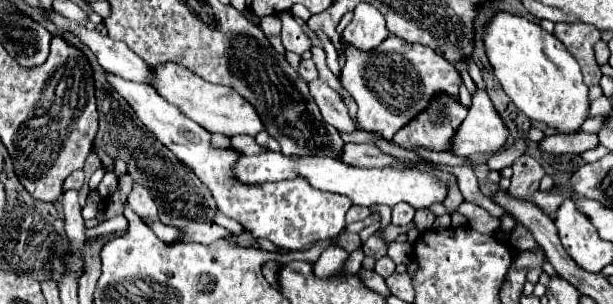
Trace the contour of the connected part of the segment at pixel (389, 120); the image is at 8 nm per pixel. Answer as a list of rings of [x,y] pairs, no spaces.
[[[388,36],[388,40],[372,52],[356,52],[356,48],[346,44],[346,64],[340,82],[358,104],[360,128],[378,132],[390,140],[398,128],[416,116],[416,112],[424,110],[424,104],[432,100],[432,94],[448,92],[458,96],[460,74],[454,64],[444,60],[432,48],[400,40],[398,36]]]

